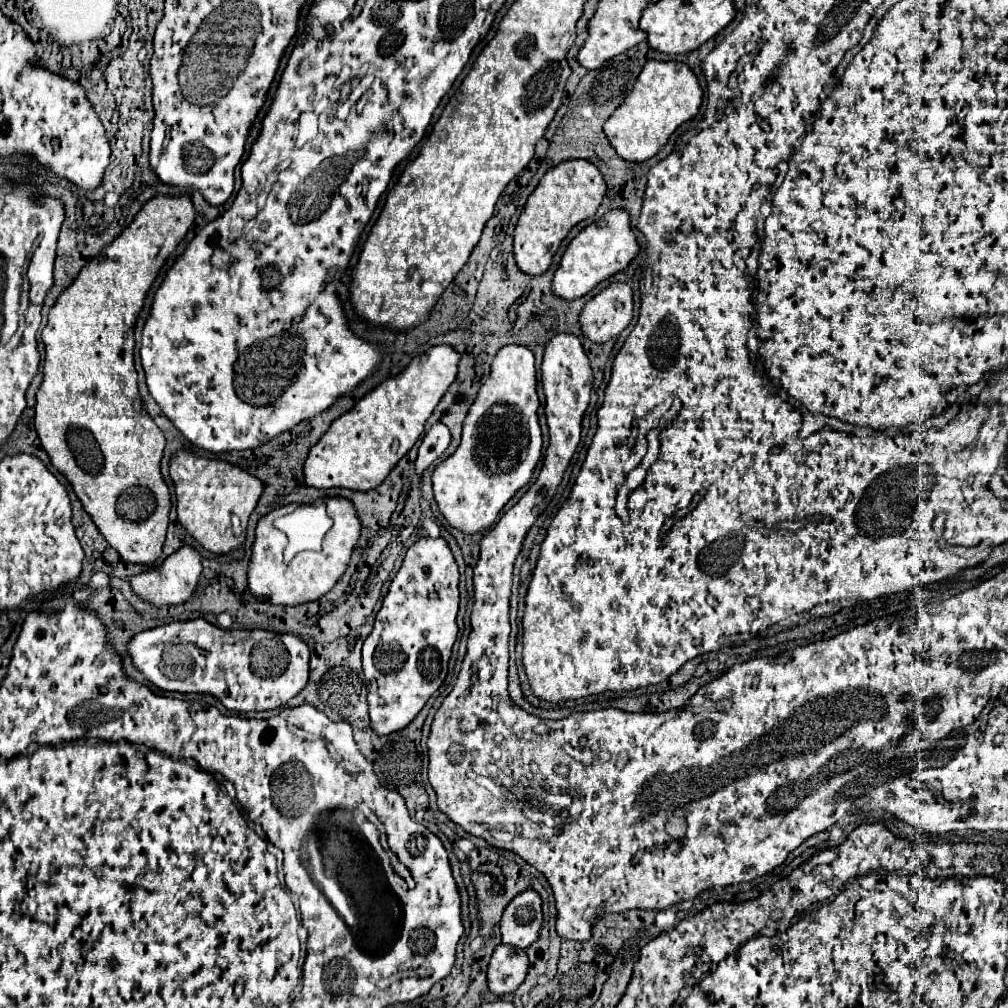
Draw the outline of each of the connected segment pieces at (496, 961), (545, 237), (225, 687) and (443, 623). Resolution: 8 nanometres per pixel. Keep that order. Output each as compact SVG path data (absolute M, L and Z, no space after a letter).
M498 945L488 963L488 987L492 993L512 993L528 973L528 957L522 949Z
M586 159L562 161L560 165L546 171L540 179L538 187L530 193L514 233L514 259L522 273L526 275L542 275L560 247L562 239L568 231L586 217L592 217L602 203L606 191L606 183L596 165Z
M202 617L138 633L130 641L130 655L146 679L162 691L208 693L238 713L268 711L286 705L308 683L310 649L300 637L266 629L226 631Z
M438 537L418 539L404 555L404 561L390 583L382 609L376 615L374 629L362 647L362 669L368 679L368 705L370 727L378 735L390 735L404 729L426 705L430 695L444 683L448 673L448 659L458 635L458 565L452 557L448 543Z

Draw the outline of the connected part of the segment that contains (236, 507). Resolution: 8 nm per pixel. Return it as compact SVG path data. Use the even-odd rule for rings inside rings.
M176 451L170 459L168 473L174 481L176 491L176 511L178 519L184 529L208 551L212 553L230 553L244 543L244 533L236 537L230 527L230 517L238 515L242 521L242 529L246 529L248 517L254 511L260 495L262 495L262 481L244 469L220 461L220 459L206 459L198 457L190 451Z

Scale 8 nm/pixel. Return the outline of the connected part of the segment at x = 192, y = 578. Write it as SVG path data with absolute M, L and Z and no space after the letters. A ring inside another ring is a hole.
M182 545L178 551L168 555L162 561L162 565L130 577L130 585L132 585L136 595L140 595L144 601L148 601L148 603L152 603L156 607L180 605L180 603L184 603L184 601L188 601L192 597L200 573L202 573L202 557L200 557L200 553L190 545Z

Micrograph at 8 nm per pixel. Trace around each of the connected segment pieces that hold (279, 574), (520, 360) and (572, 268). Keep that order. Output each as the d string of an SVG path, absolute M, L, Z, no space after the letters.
M332 497L332 501L328 501L328 517L332 517L332 529L325 535L322 551L320 551L324 559L296 559L296 563L292 565L284 563L287 537L272 525L272 521L280 517L280 513L282 513L282 507L270 511L258 521L256 541L252 545L252 557L248 565L248 591L252 593L252 597L256 599L260 597L272 605L300 605L300 603L316 601L322 595L326 595L342 577L350 561L352 547L358 541L360 521L354 511L354 505L348 499Z
M504 345L496 353L490 367L490 377L482 383L478 397L466 415L458 449L432 473L436 503L440 513L454 529L464 533L486 531L496 521L502 507L514 497L514 493L530 481L532 471L542 455L542 431L536 413L538 407L540 401L536 395L536 367L532 351L524 345Z
M614 209L610 213L606 213L602 219L598 219L596 223L584 227L566 247L560 267L554 273L552 279L552 293L560 299L572 301L578 299L586 293L590 293L600 281L616 275L618 271L622 271L624 267L628 267L628 263L638 255L638 243L636 237L630 229L630 217L626 211L622 209Z

